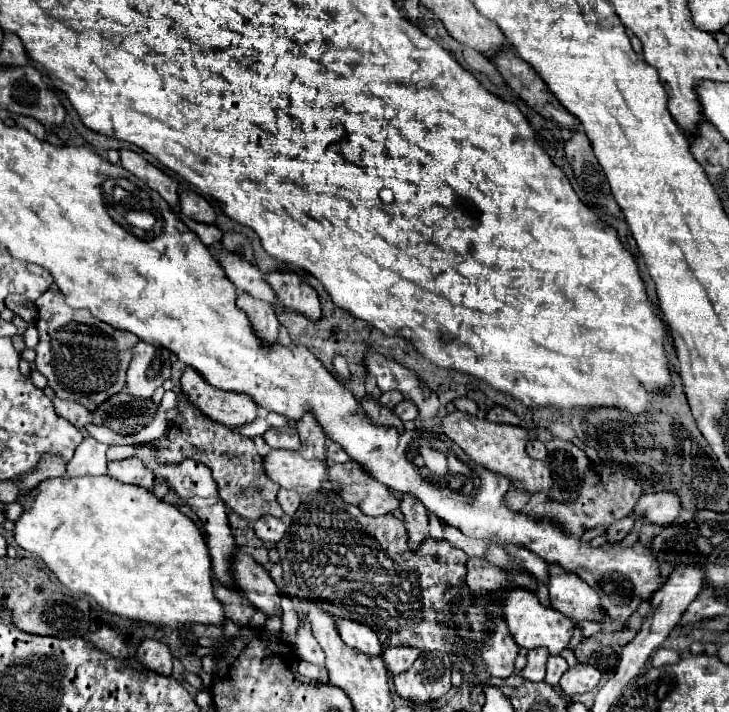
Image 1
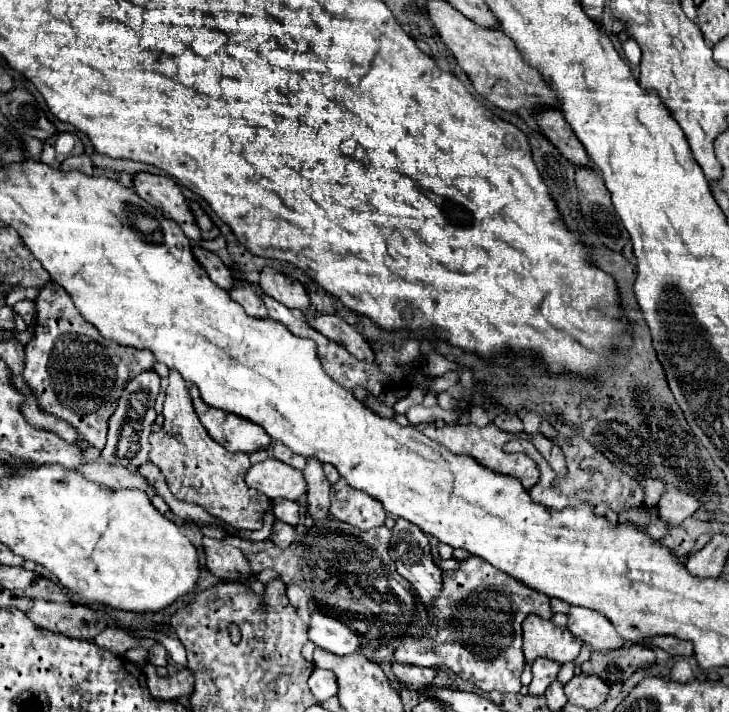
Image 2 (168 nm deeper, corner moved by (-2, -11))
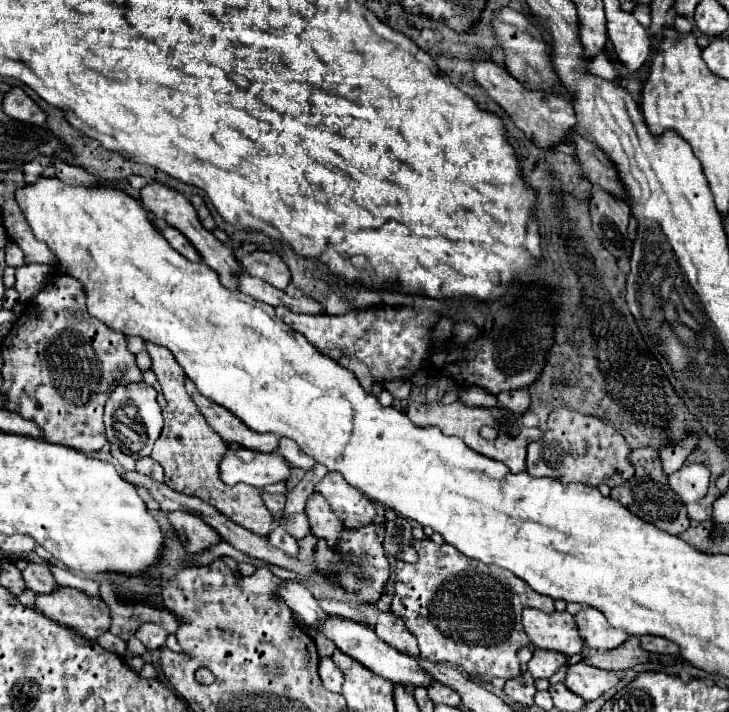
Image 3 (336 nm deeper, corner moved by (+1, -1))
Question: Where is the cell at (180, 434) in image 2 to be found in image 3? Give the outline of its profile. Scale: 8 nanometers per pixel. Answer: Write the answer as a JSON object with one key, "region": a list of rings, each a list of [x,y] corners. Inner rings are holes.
{"region":[[[145,342],[145,350],[151,356],[153,362],[151,370],[155,372],[161,384],[161,392],[167,400],[167,406],[163,408],[165,428],[151,452],[151,458],[159,462],[165,470],[165,484],[175,492],[181,492],[185,496],[195,496],[207,502],[235,524],[251,530],[257,536],[267,538],[271,534],[273,514],[265,508],[261,500],[261,490],[247,484],[227,486],[219,478],[219,458],[223,458],[223,452],[227,452],[227,444],[209,428],[203,414],[197,410],[195,402],[191,400],[191,396],[185,392],[183,368],[175,362],[173,354],[163,346]]]}

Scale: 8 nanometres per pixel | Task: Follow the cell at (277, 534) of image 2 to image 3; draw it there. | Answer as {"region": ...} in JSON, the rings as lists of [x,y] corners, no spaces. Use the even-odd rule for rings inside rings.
{"region":[[[293,514],[289,518],[283,518],[281,524],[285,526],[285,530],[293,536],[293,538],[305,538],[309,534],[309,520],[307,514]]]}

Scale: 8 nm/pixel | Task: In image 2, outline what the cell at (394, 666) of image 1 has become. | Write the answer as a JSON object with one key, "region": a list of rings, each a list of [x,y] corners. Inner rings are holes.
{"region":[[[466,558],[458,570],[444,572],[442,596],[432,608],[434,624],[420,638],[402,642],[394,658],[404,664],[438,666],[446,664],[458,676],[484,692],[518,692],[524,670],[522,656],[522,622],[528,614],[550,616],[550,600],[542,592],[528,588],[506,572],[490,566],[482,558]],[[524,598],[530,600],[524,600]],[[442,638],[446,638],[442,642]]]}

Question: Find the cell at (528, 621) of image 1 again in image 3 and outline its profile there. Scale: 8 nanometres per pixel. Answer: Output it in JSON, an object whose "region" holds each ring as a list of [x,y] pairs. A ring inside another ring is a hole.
{"region":[[[535,608],[523,610],[523,626],[533,646],[563,652],[567,656],[583,650],[583,638],[579,636],[577,622],[569,612],[545,614]]]}

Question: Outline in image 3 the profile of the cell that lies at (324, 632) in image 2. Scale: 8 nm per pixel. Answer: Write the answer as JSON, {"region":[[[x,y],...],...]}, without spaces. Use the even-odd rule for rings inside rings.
{"region":[[[283,582],[281,588],[277,588],[273,596],[277,600],[283,600],[311,628],[311,634],[317,634],[315,618],[325,618],[327,614],[319,608],[317,600],[305,586],[297,582]]]}

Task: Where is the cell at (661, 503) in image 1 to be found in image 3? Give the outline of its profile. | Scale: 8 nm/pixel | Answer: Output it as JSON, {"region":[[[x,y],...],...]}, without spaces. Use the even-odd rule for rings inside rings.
{"region":[[[685,464],[677,472],[669,476],[669,486],[683,498],[685,504],[697,502],[707,494],[711,474],[709,468],[703,464]]]}

